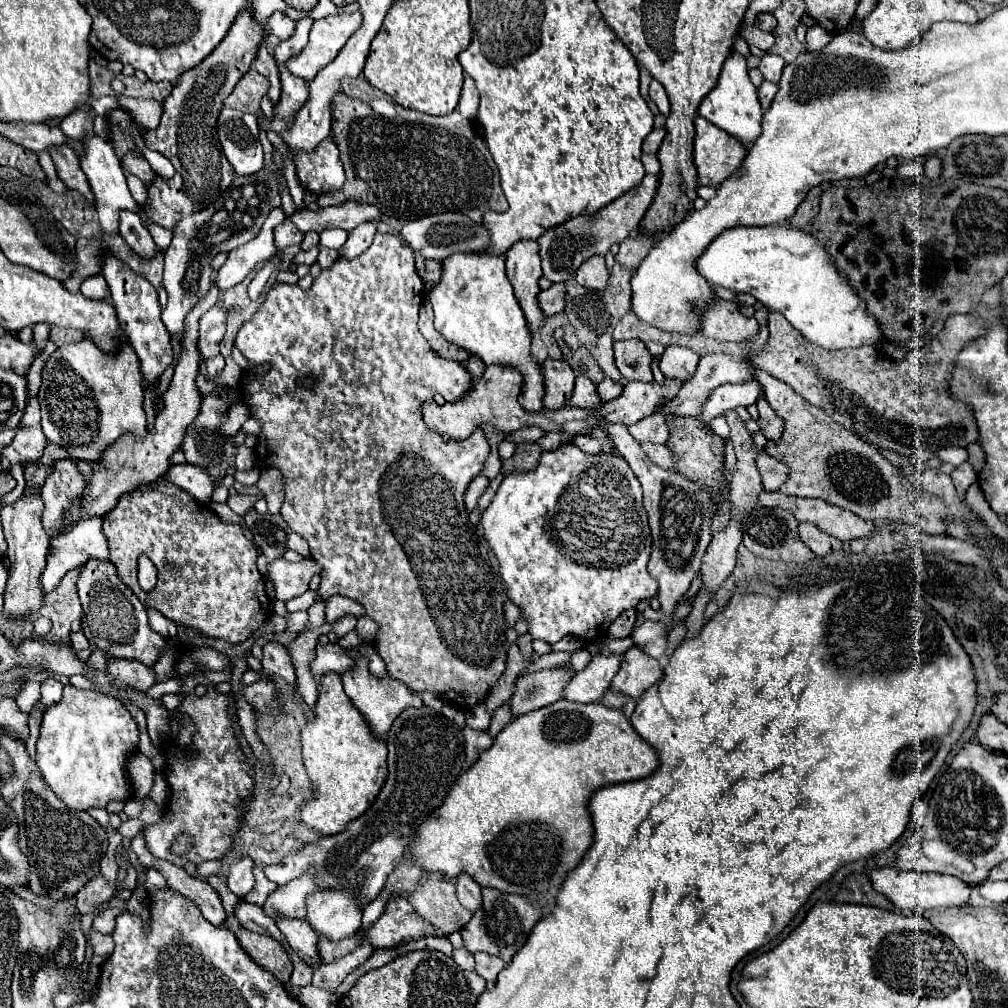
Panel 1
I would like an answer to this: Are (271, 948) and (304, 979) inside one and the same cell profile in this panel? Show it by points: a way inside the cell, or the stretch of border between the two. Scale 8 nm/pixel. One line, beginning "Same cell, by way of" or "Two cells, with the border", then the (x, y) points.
Two cells, with the border (284, 944), (294, 965), (290, 982)

